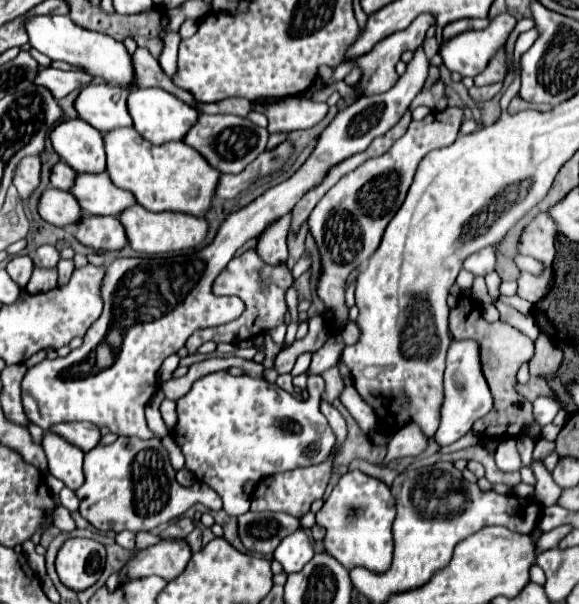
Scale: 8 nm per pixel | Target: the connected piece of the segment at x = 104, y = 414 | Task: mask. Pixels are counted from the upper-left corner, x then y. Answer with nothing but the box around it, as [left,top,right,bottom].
[22,48,428,438]

